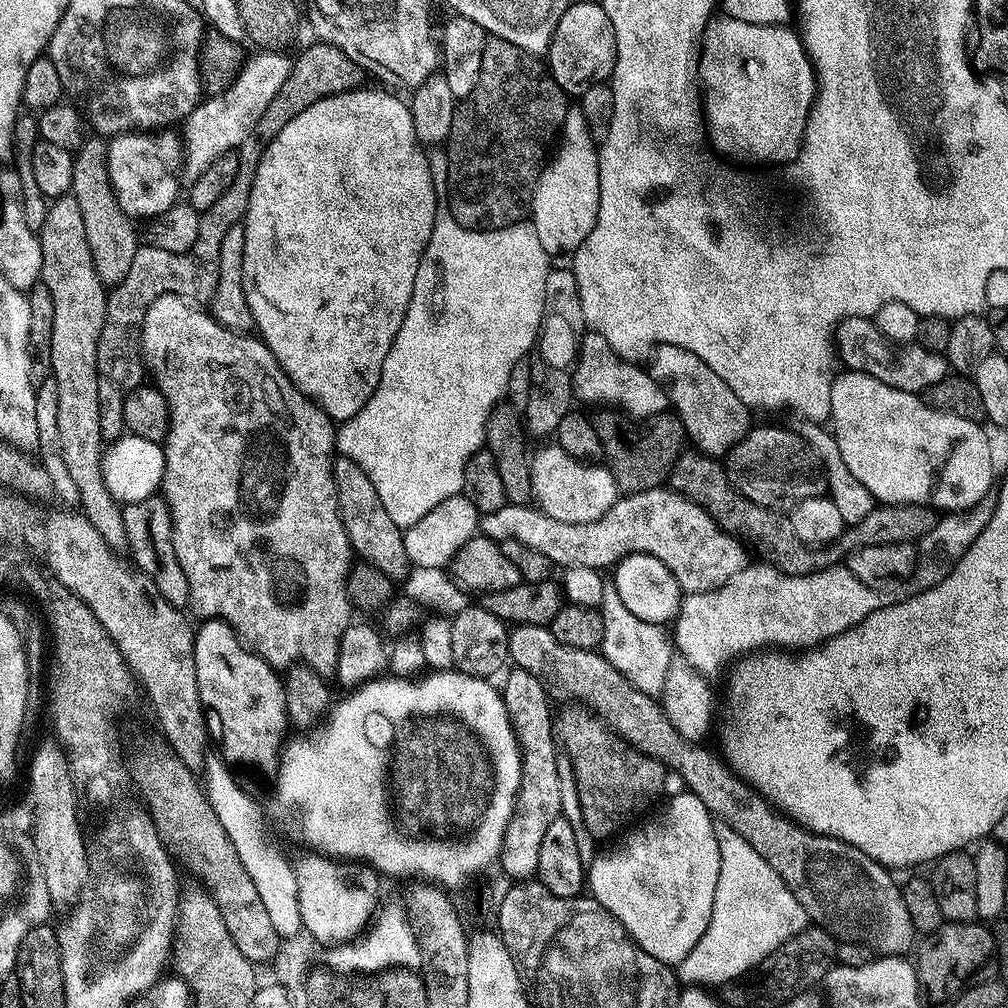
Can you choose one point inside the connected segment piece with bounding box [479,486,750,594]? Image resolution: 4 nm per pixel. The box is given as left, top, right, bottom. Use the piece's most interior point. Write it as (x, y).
(702, 555)

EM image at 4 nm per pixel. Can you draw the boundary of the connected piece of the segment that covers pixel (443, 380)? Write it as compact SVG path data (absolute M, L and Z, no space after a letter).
M440 146L433 147L427 158L440 203L436 205L430 242L426 242L426 250L418 262L418 274L414 274L414 294L410 306L406 306L406 318L402 318L394 346L390 346L390 354L382 362L382 374L374 394L354 418L339 425L336 434L339 455L358 462L366 470L394 526L402 530L430 514L438 502L463 493L466 462L485 447L486 418L505 399L511 368L536 347L546 273L545 257L538 254L536 231L531 222L487 230L463 228L444 203L448 198L447 151Z

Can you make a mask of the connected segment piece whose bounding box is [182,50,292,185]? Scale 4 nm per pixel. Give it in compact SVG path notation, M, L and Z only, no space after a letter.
M260 50L257 56L249 55L244 61L240 75L219 94L201 99L191 114L182 121L182 180L185 185L192 184L214 158L239 149L241 142L254 130L254 122L262 118L266 106L270 106L274 94L278 94L282 82L292 69L292 60L284 57L280 50Z

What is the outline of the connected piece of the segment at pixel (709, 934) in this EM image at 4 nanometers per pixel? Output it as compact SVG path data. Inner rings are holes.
M716 820L715 825L720 855L718 890L714 890L714 910L706 934L698 938L698 946L678 965L678 980L684 986L722 986L727 980L743 976L748 956L776 951L810 924L806 910L802 910L774 866L742 834L734 834L724 820Z

